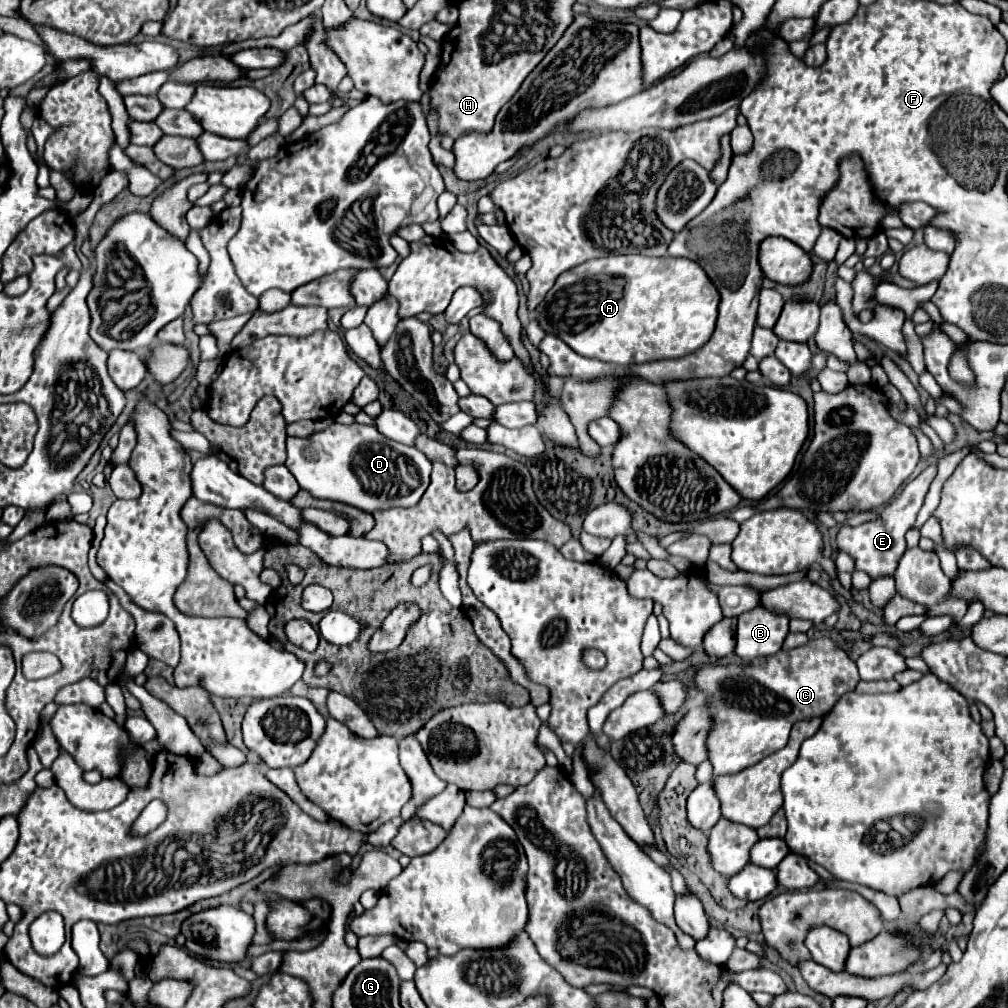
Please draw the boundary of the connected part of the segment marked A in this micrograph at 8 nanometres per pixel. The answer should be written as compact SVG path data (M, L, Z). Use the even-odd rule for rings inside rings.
M608 256L588 260L558 276L534 318L548 334L564 340L574 352L616 366L644 364L650 360L680 358L704 346L716 326L720 294L706 272L688 258L648 258L648 256Z

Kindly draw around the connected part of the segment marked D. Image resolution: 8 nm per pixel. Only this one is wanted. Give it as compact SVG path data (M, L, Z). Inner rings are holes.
M338 424L308 438L288 438L286 468L294 474L300 488L316 498L376 512L384 508L412 508L420 502L430 484L432 462L414 446L386 440L374 424Z

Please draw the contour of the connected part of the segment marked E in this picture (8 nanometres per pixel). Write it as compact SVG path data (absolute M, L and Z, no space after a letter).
M928 465L918 478L910 480L904 490L900 492L900 496L896 496L886 508L884 512L880 514L880 518L872 520L872 522L866 522L866 524L860 524L860 526L844 526L840 532L838 532L838 548L848 552L850 556L856 558L856 570L864 570L870 574L870 578L878 578L878 576L884 576L884 574L894 574L894 568L898 566L898 560L902 556L902 552L906 550L906 540L904 540L904 534L906 530L912 528L912 524L916 522L916 514L924 502L924 496L928 492L928 486L930 482L934 480L934 476L937 475L937 466Z

